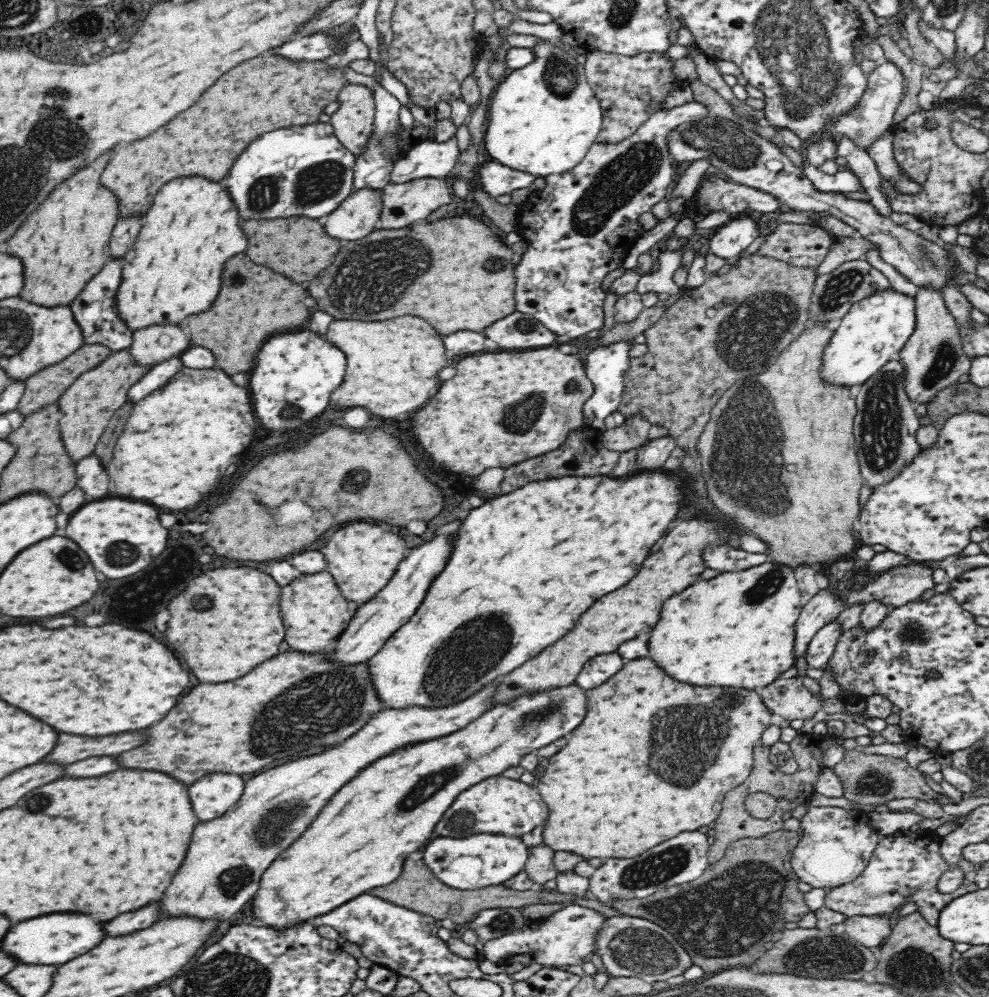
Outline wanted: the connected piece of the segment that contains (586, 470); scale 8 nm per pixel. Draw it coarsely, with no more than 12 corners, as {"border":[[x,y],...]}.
{"border":[[584,425],[558,450],[510,466],[502,494],[534,480],[610,474],[620,452]]}

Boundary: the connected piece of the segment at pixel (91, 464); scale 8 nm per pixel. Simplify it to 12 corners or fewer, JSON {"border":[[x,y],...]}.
{"border":[[92,454],[76,463],[88,500],[108,494],[108,472]]}

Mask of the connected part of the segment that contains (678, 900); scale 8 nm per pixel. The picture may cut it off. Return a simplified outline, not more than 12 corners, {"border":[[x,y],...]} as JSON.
{"border":[[799,831],[731,842],[697,880],[619,914],[708,972],[750,964],[811,912]]}

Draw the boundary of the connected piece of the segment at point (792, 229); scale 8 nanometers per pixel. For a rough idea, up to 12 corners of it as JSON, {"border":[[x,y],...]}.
{"border":[[780,223],[758,251],[815,268],[833,235],[815,224]]}

